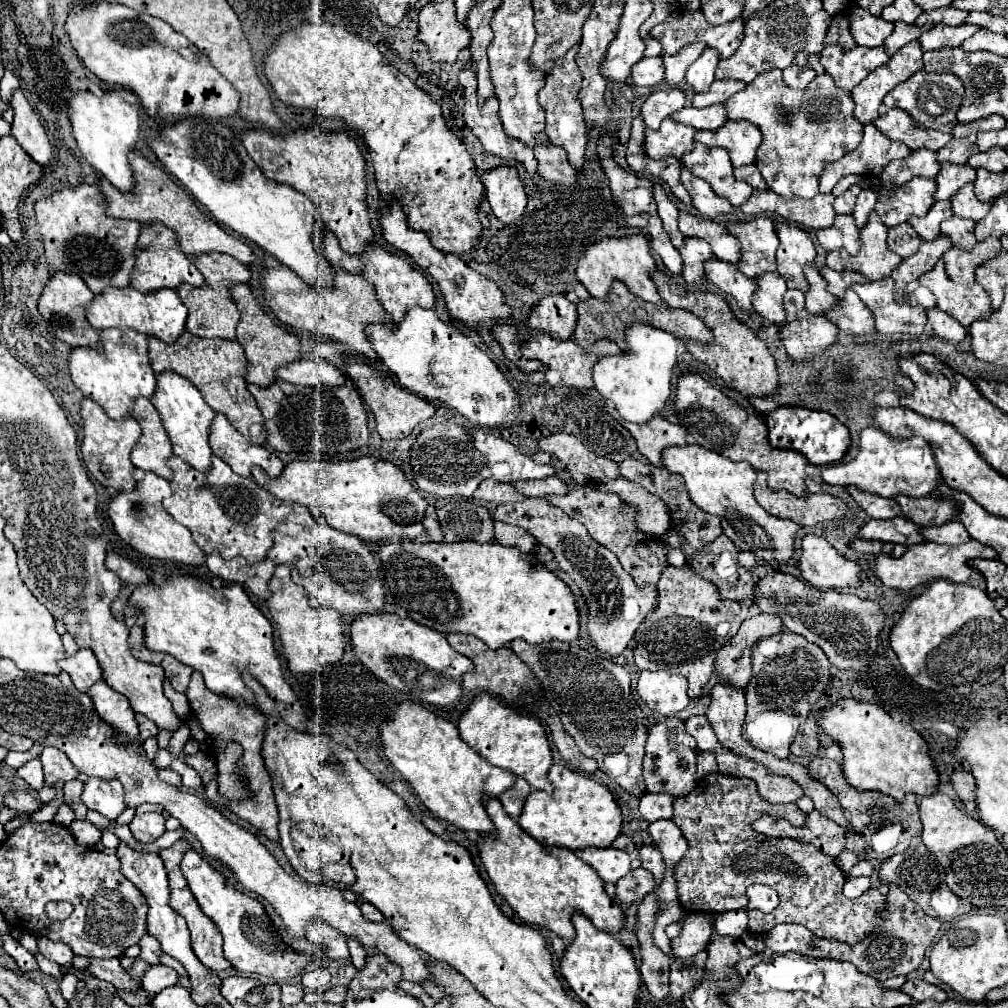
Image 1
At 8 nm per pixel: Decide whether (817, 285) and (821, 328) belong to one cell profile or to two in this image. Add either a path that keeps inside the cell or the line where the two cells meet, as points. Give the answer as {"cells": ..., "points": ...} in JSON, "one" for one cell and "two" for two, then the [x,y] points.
{"cells":"two","points":[[804,292],[805,309],[807,309],[809,313],[824,314]]}

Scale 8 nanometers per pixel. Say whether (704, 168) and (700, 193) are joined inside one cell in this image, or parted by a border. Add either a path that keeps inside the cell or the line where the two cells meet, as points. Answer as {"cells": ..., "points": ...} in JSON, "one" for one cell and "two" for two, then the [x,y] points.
{"cells":"two","points":[[682,160],[685,167],[695,177],[699,177],[699,179],[709,183],[710,188],[719,197],[727,199],[734,208]]}

